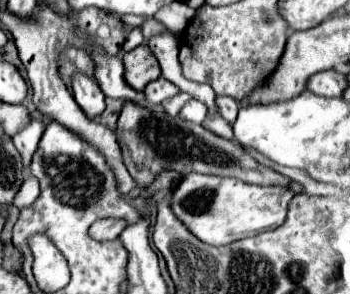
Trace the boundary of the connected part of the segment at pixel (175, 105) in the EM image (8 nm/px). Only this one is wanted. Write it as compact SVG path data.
M179 93L178 96L173 97L172 99L166 99L162 102L162 107L164 111L167 111L167 115L177 115L180 112L181 107L191 99L191 95L188 93Z

